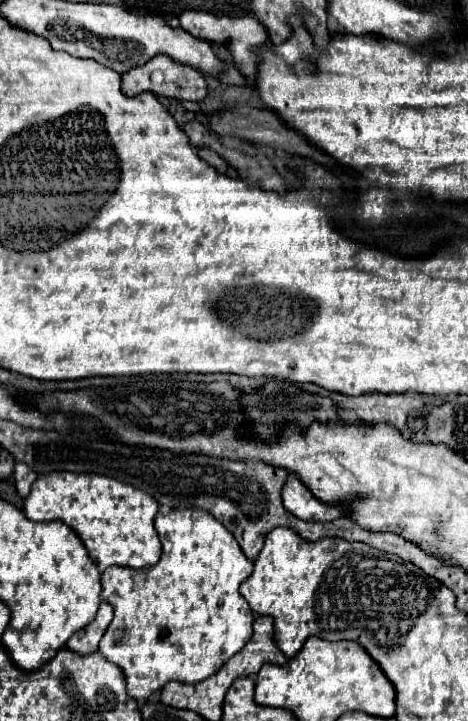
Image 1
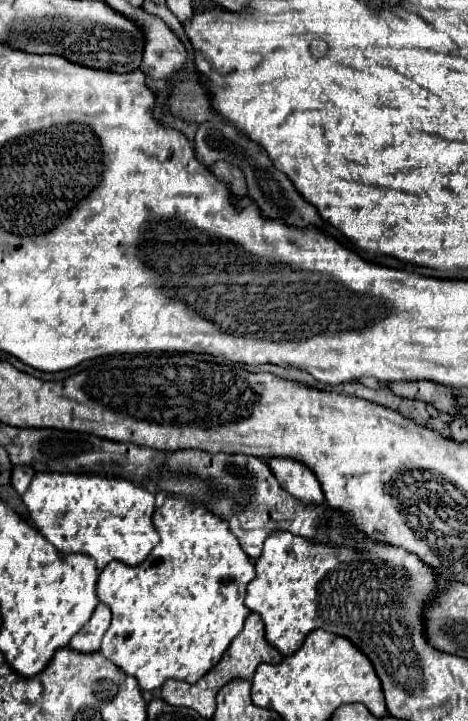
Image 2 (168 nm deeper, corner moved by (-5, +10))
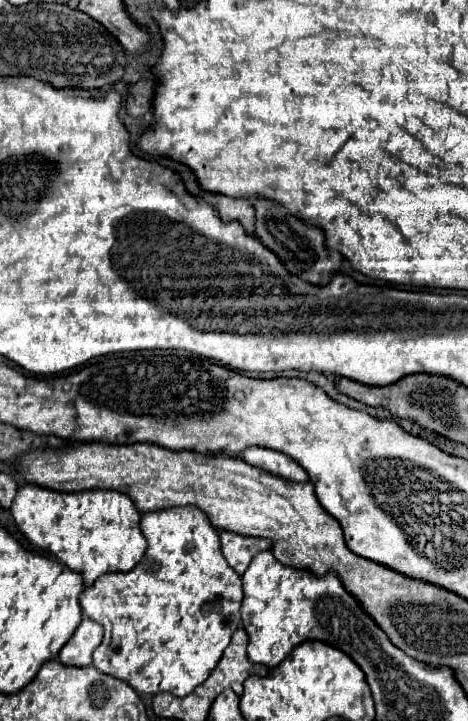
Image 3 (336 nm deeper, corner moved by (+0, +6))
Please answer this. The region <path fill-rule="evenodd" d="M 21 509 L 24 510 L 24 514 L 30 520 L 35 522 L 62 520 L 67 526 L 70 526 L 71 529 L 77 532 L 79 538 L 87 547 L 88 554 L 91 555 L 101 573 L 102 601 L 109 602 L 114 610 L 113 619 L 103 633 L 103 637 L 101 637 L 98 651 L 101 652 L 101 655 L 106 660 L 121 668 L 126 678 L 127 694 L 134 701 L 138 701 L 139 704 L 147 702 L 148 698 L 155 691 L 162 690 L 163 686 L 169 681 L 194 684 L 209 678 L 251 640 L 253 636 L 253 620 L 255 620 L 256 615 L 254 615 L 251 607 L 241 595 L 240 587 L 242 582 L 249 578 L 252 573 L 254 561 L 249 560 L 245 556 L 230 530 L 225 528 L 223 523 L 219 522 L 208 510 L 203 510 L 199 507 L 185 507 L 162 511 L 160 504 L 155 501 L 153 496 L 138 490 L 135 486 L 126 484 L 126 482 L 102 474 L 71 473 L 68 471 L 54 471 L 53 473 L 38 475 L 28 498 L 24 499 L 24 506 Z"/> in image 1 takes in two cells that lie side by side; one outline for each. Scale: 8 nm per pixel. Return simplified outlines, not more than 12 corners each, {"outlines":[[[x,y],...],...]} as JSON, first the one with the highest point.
{"outlines":[[[102,474],[38,475],[30,520],[62,520],[100,573],[161,558],[150,494]],[[208,510],[155,517],[154,566],[110,566],[98,651],[143,704],[253,636],[249,560]]]}

